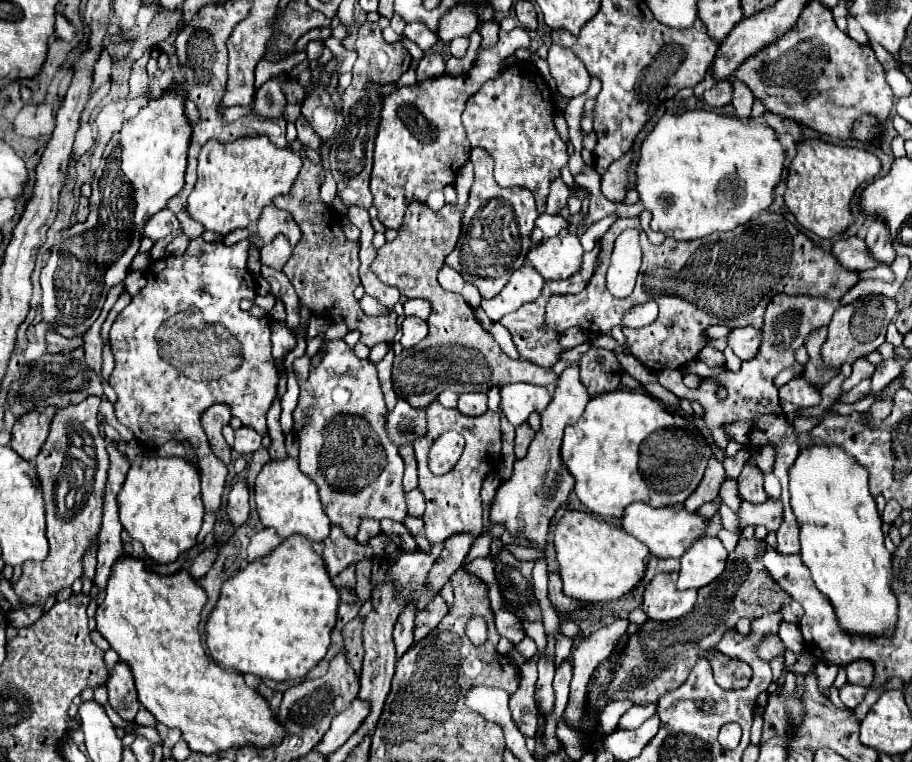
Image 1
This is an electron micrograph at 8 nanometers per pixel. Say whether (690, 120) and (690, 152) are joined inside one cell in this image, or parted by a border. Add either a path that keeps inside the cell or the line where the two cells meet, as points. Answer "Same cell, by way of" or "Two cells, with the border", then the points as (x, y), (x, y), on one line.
Same cell, by way of (690, 136)

